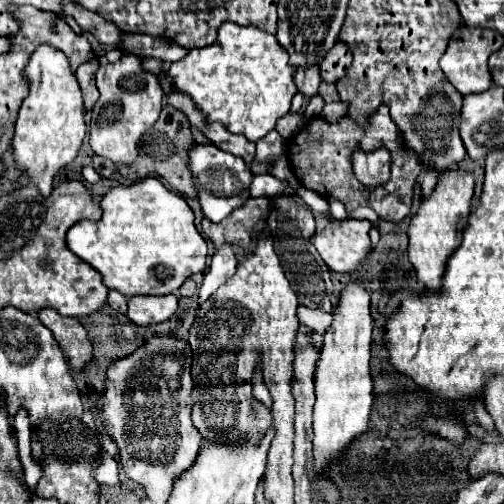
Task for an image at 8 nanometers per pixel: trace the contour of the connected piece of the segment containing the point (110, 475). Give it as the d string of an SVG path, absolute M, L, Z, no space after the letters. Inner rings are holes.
M105 441L103 451L105 451L105 459L101 461L101 467L97 467L95 479L101 485L121 485L121 481L119 481L119 463L113 459L113 453L111 453L111 451L115 451L115 443Z

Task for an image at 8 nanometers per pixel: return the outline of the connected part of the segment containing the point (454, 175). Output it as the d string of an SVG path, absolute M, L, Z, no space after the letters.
M449 171L437 183L433 195L425 199L409 227L409 261L417 271L417 279L429 293L439 293L441 279L447 267L447 257L455 253L463 239L463 227L471 215L473 177L463 171Z

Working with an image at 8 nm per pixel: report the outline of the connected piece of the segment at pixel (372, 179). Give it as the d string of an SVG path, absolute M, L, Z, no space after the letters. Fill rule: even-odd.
M357 147L351 155L353 173L365 187L379 187L389 181L391 175L391 153L381 147L375 151L365 153L361 147Z

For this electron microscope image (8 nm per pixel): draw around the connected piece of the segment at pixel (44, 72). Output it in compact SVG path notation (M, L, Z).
M39 45L25 67L25 75L29 79L29 95L21 103L11 149L19 171L39 189L43 197L49 197L53 191L53 177L61 167L77 157L85 137L87 127L83 117L83 97L79 83L69 69L69 61L63 51L55 47Z

